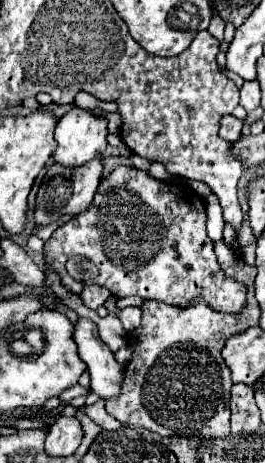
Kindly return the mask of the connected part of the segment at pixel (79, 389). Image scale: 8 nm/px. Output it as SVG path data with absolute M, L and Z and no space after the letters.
M79 384L74 385L73 387L65 390L59 398L62 400L64 403L69 403L71 400L74 398L80 396L80 395L86 395L90 393L89 388L84 388Z

